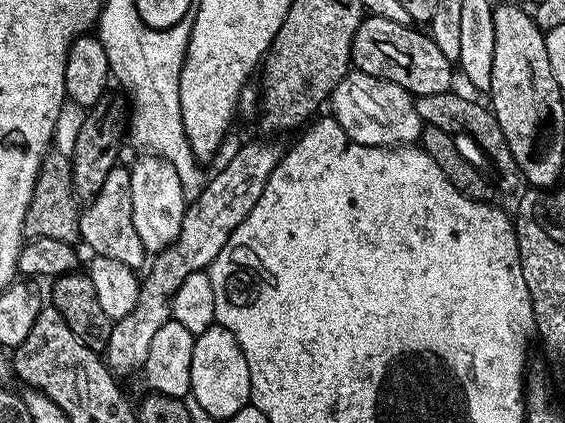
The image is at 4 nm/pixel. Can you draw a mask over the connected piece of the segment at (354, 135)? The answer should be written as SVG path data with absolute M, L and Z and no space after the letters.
M351 70L348 71L345 78L341 78L341 82L337 82L329 101L329 109L331 108L330 115L353 142L374 148L390 148L414 145L422 137L425 125L417 114L415 102L416 97L412 96L410 92L406 92L401 86L397 86L393 82L385 82L381 78L373 78L358 70Z

